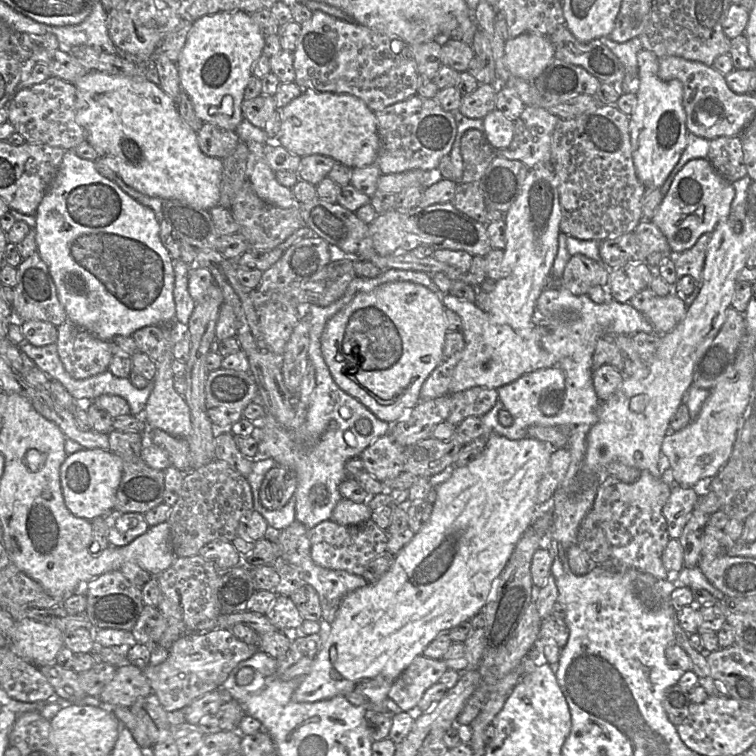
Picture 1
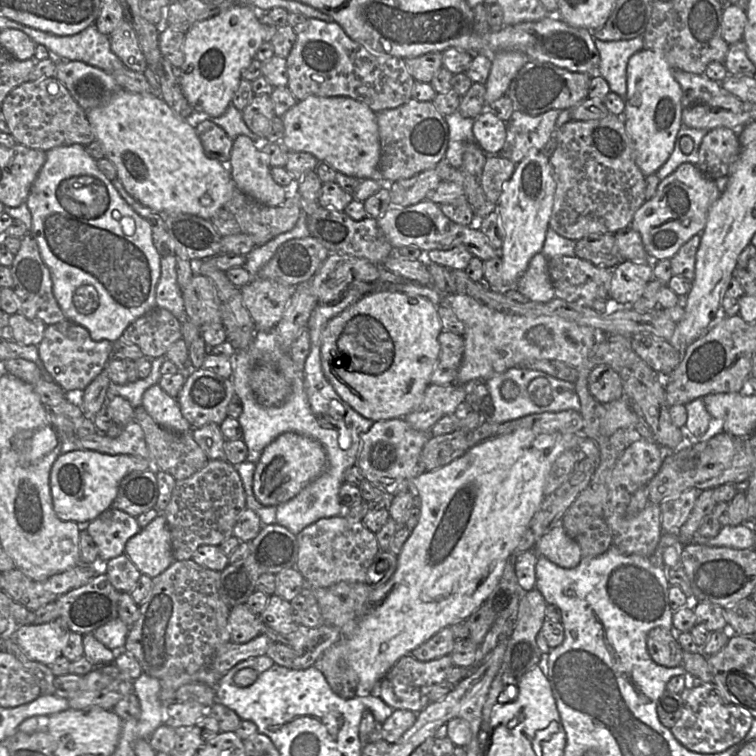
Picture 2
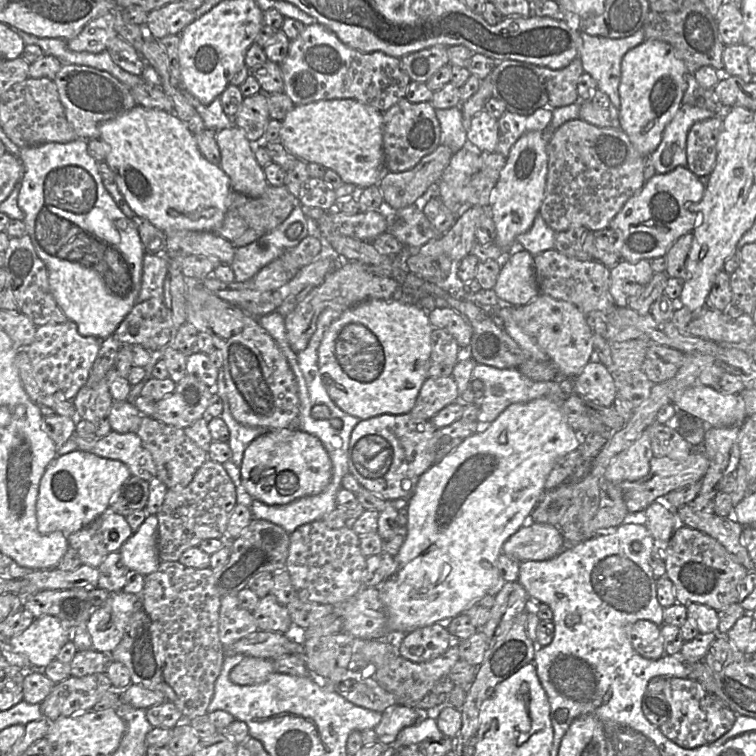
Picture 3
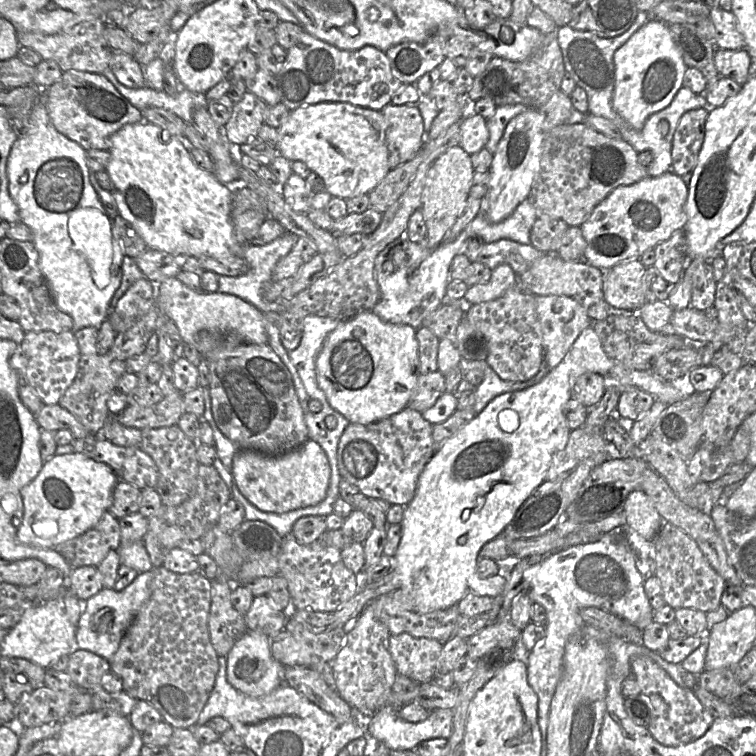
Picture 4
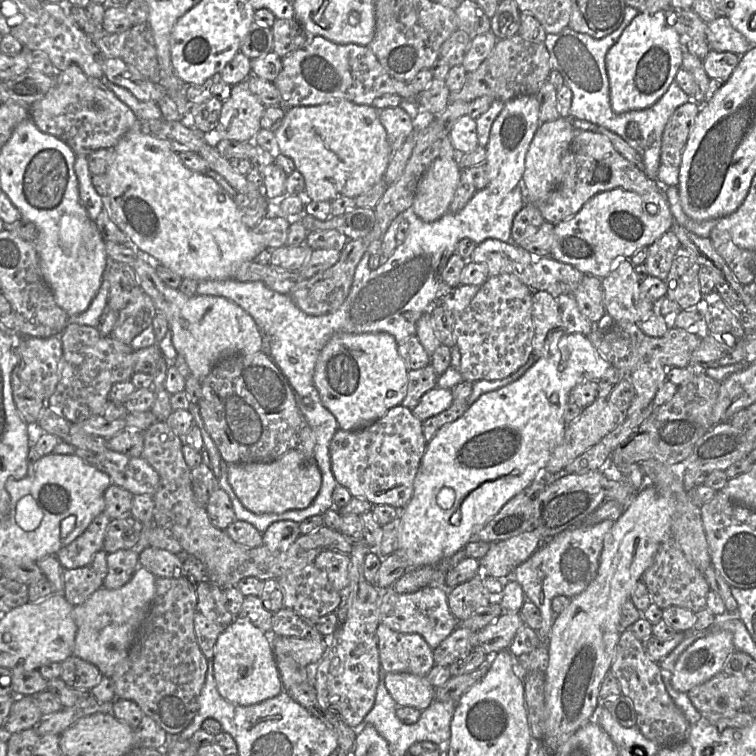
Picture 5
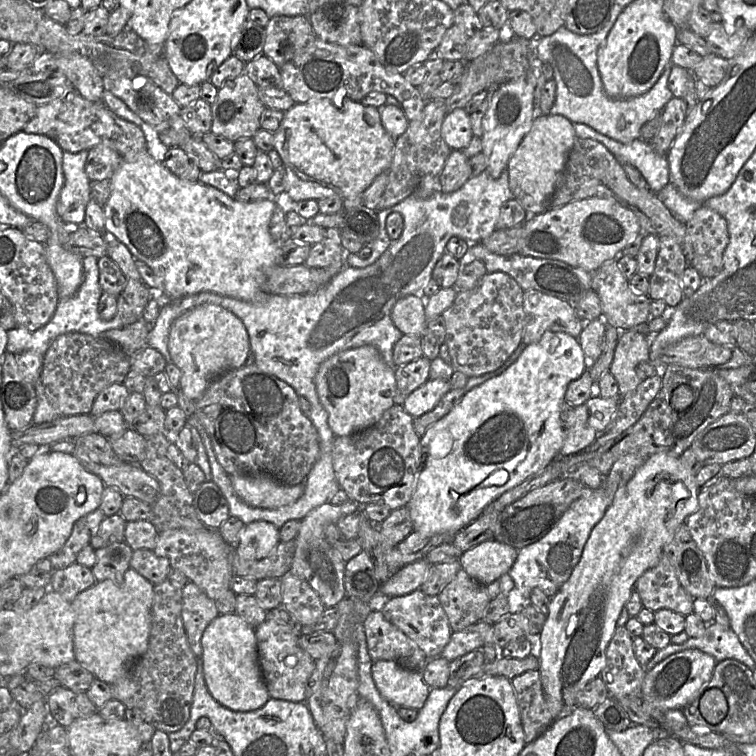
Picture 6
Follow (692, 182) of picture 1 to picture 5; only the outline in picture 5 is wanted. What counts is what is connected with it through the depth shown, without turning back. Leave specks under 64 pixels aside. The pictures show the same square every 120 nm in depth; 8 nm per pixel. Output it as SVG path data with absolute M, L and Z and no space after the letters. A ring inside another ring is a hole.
M661 187L662 189L645 195L622 188L596 194L582 206L575 216L554 226L551 257L572 265L584 275L592 275L600 279L606 277L617 261L629 259L637 250L642 247L649 247L664 233L671 230L675 219L664 191L666 187Z

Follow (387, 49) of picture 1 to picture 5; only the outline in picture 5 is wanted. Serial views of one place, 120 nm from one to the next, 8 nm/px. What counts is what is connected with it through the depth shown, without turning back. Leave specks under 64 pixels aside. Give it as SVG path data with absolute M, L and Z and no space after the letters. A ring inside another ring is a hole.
M322 36L309 37L303 47L282 58L282 70L273 83L281 95L282 106L285 109L295 106L320 105L337 100L348 100L359 105L372 105L376 98L385 94L397 94L403 100L415 101L419 94L407 82L390 76L368 45L337 44Z

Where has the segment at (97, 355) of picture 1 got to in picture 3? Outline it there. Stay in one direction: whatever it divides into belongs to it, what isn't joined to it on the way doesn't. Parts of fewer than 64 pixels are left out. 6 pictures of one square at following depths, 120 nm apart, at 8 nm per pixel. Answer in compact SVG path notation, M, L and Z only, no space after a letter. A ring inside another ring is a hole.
M70 320L59 324L37 326L32 343L24 350L29 356L34 378L41 391L72 401L88 381L90 370L99 352L100 342L101 340L96 337L81 335L77 325Z

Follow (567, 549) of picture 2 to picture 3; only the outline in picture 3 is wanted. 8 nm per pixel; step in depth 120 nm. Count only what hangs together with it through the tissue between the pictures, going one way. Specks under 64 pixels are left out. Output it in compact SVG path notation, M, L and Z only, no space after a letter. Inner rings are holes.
M527 523L503 545L502 554L518 561L545 561L566 548L558 527L550 524Z

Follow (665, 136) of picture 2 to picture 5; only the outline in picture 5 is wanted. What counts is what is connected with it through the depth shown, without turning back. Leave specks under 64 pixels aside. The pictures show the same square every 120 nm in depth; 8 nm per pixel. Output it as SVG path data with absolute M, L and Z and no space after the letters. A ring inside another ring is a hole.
M665 11L653 14L639 12L625 28L618 41L608 50L605 64L610 83L610 104L613 111L621 114L649 108L665 94L682 67L681 35L668 24Z

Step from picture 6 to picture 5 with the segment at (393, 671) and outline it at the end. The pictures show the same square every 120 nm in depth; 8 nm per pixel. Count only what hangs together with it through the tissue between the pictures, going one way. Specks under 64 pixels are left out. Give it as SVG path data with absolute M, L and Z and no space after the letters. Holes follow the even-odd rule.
M382 673L382 680L398 706L425 710L434 700L434 687L424 676L410 673Z

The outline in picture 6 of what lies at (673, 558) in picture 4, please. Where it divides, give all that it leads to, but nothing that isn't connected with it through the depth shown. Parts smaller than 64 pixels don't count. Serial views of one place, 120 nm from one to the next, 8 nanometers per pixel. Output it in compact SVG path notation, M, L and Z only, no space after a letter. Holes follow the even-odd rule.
M664 554L658 564L646 571L634 586L643 607L657 612L667 609L688 616L693 613L694 598L680 584L676 571Z

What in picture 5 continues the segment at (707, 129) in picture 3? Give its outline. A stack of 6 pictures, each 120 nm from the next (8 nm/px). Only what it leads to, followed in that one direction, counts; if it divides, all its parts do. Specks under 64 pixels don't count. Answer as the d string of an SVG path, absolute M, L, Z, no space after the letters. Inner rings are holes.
M690 101L673 112L661 138L661 164L680 166L682 153L701 108L702 105Z

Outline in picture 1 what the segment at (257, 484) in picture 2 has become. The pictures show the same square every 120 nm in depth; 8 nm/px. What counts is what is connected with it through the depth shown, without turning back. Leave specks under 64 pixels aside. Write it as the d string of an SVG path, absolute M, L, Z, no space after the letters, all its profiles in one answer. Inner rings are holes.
M282 465L270 469L260 487L261 504L268 510L282 508L293 498L297 488L296 473Z

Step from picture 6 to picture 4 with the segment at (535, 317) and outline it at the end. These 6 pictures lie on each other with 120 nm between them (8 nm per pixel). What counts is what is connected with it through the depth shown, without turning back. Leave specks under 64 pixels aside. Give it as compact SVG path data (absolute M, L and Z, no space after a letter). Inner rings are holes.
M560 295L535 296L542 330L544 361L550 369L565 357L580 333L593 321L576 300Z

